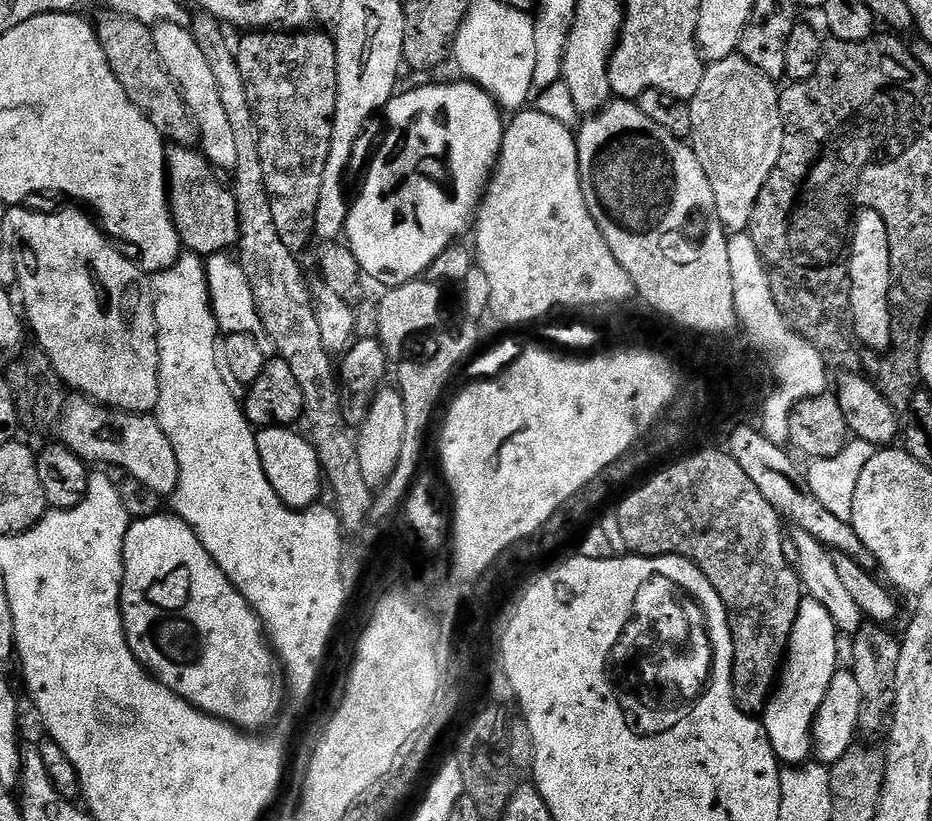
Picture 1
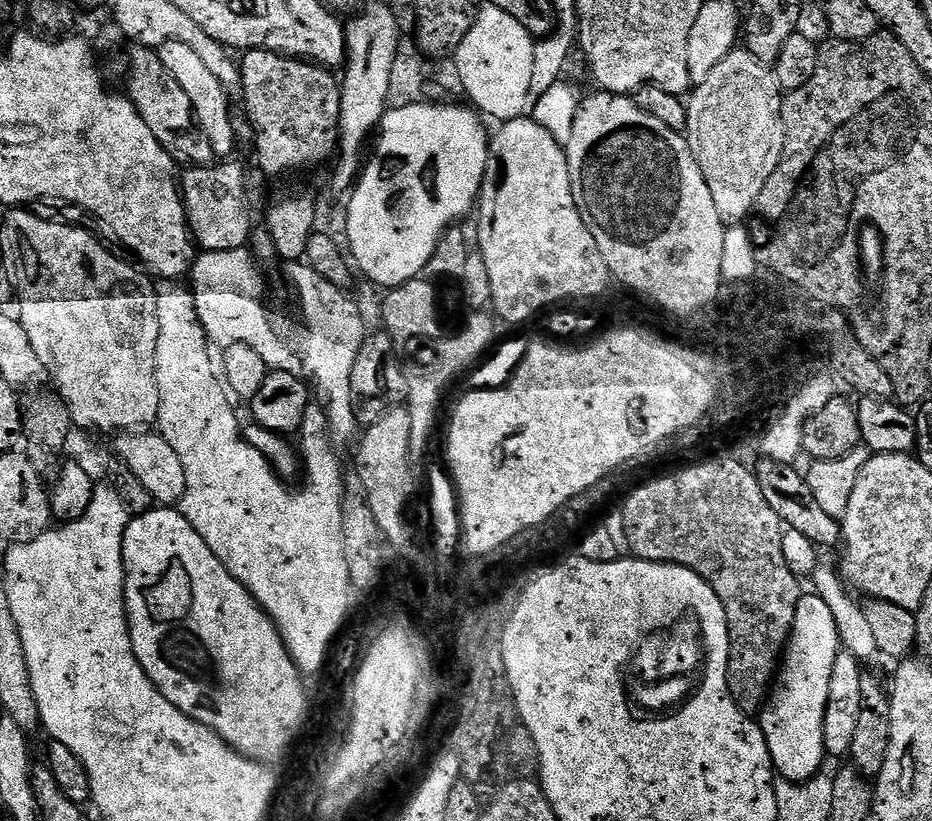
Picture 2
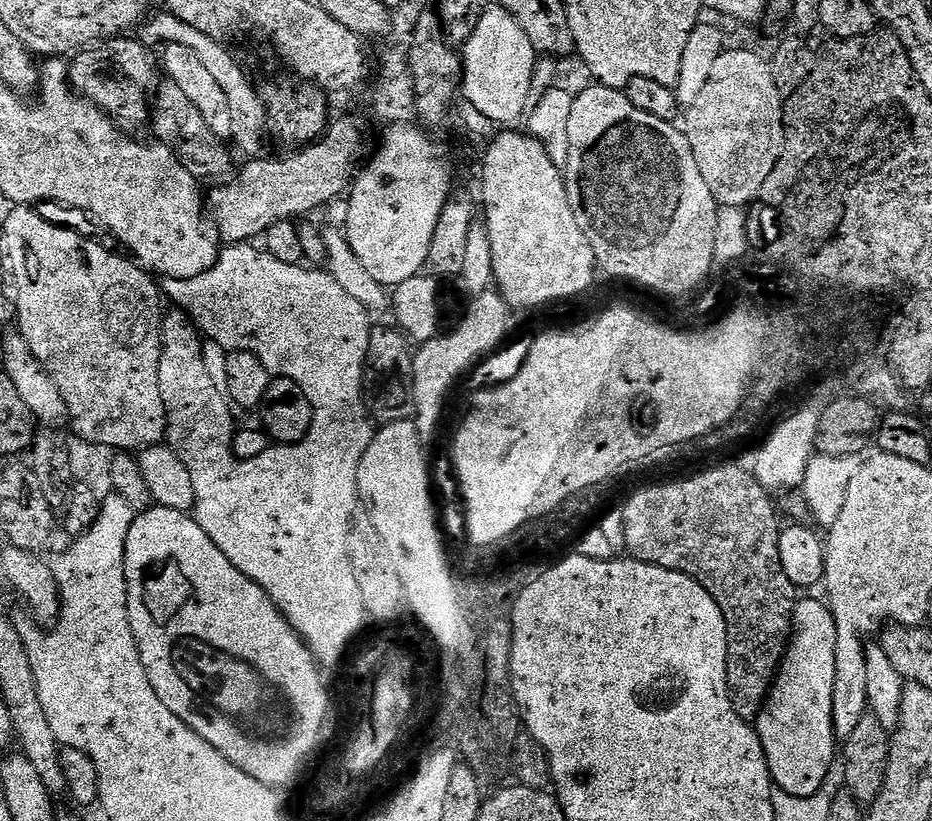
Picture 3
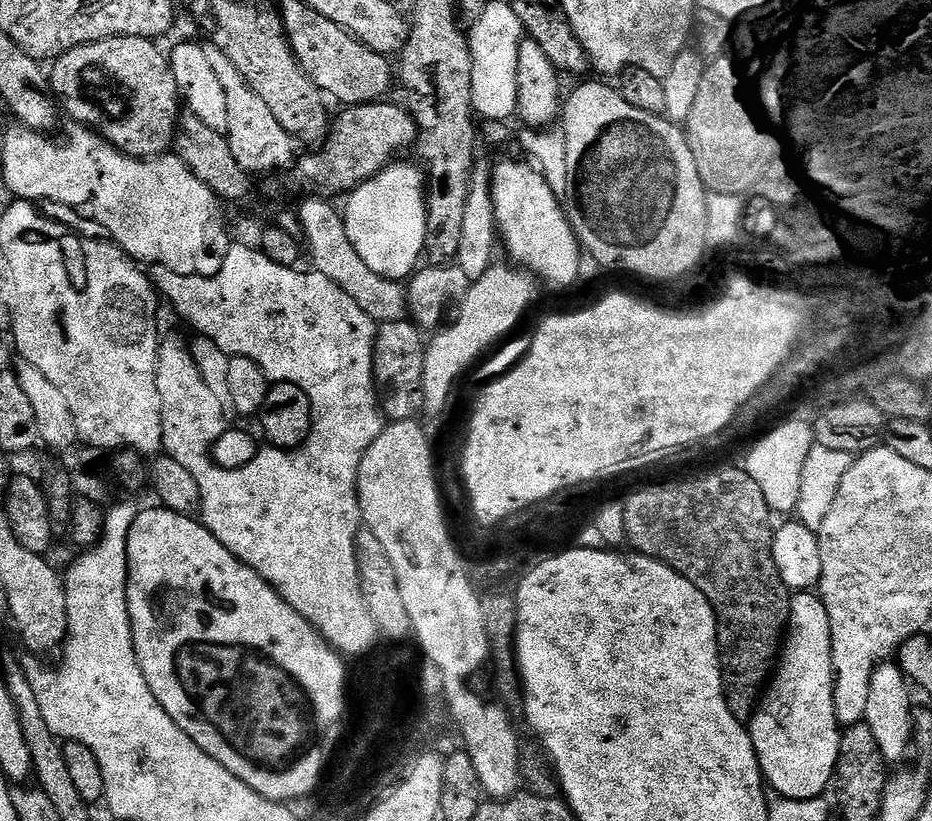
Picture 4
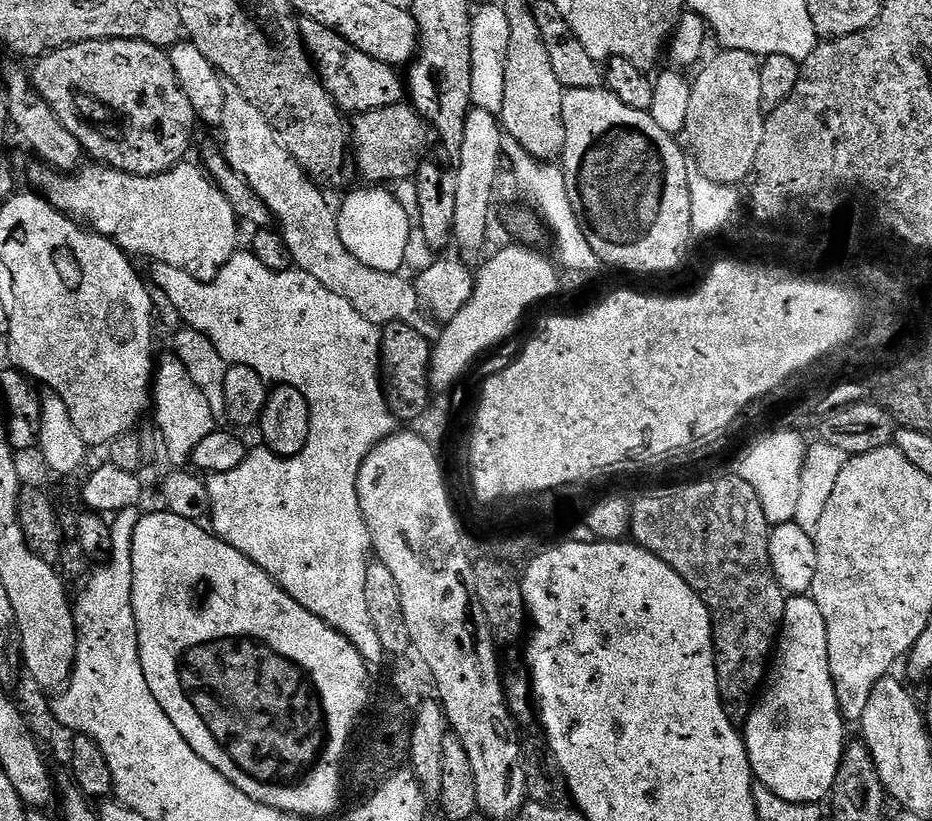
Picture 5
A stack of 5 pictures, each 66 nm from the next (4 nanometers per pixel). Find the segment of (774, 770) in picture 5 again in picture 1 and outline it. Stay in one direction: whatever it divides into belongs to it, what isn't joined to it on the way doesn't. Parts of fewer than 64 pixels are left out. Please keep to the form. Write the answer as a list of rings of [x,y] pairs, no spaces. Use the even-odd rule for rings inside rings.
[[[805,595],[798,606],[798,618],[794,618],[794,630],[788,639],[788,650],[778,677],[778,683],[762,713],[762,723],[770,738],[770,746],[777,760],[784,766],[800,766],[813,755],[812,723],[826,698],[826,690],[830,690],[830,682],[838,670],[836,664],[840,660],[840,644],[834,618],[830,618],[830,610],[822,606],[810,595]]]

